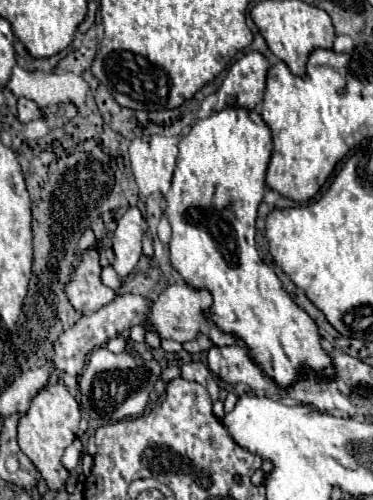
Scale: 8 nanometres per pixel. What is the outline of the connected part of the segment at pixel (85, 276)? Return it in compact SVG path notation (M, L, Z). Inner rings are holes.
M98 250L84 252L78 266L72 268L70 282L66 286L66 296L74 310L88 314L100 310L114 300L114 290L102 284L100 272L102 266L98 262Z

